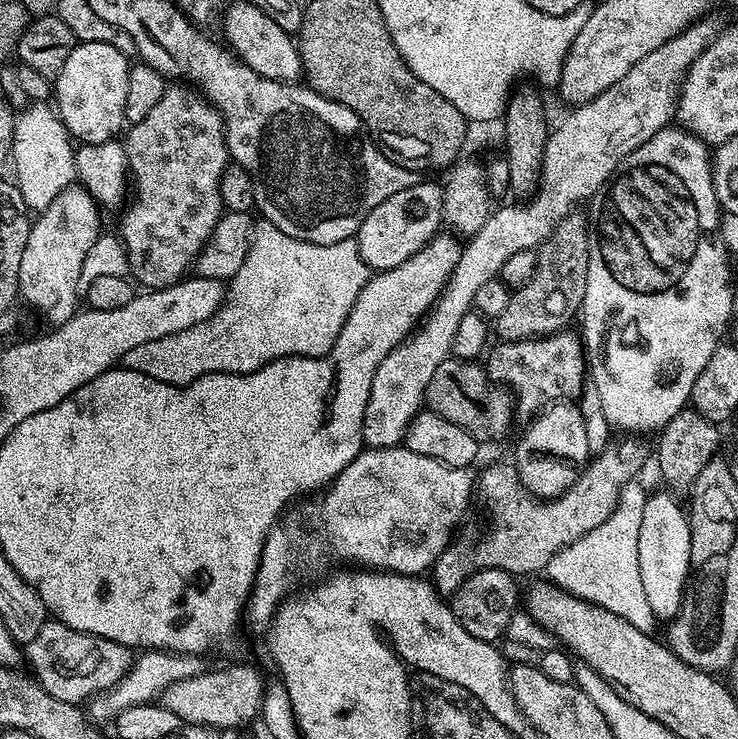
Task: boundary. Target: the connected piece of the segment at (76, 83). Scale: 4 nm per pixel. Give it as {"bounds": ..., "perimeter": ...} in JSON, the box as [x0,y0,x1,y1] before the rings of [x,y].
{"bounds":[54,42,129,144],"perimeter":[[[77,42],[73,46],[70,58],[66,58],[62,70],[54,77],[54,108],[73,141],[97,144],[117,139],[125,131],[129,67],[129,57],[106,42]]]}

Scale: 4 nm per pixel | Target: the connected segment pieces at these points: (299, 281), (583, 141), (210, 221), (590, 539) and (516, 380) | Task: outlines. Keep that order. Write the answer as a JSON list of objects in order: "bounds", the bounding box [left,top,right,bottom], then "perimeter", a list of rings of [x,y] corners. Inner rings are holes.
[{"bounds":[123,219,369,386],"perimeter":[[[261,219],[255,225],[252,245],[248,248],[238,274],[232,276],[226,299],[219,310],[208,320],[178,334],[134,346],[134,350],[125,354],[123,363],[142,374],[150,374],[150,378],[158,378],[158,382],[183,386],[200,376],[215,372],[229,372],[239,376],[257,372],[262,366],[283,356],[322,357],[334,346],[369,275],[368,263],[362,258],[355,239],[333,244],[311,244],[290,238],[290,234],[282,234],[278,226]]]},{"bounds":[364,22,712,448],"perimeter":[[[697,22],[685,32],[680,32],[670,42],[658,46],[658,50],[650,50],[642,62],[638,62],[614,86],[610,86],[602,94],[598,94],[586,104],[581,104],[560,125],[553,127],[548,134],[546,142],[546,154],[542,158],[542,174],[540,175],[540,187],[535,196],[527,202],[520,202],[517,208],[500,208],[493,211],[492,217],[470,237],[466,244],[467,254],[461,255],[458,266],[450,274],[446,286],[442,290],[436,305],[428,311],[422,323],[417,327],[408,339],[403,340],[399,346],[378,366],[374,374],[374,382],[370,386],[370,398],[366,402],[366,414],[364,415],[364,442],[369,448],[394,448],[403,441],[408,432],[410,422],[425,407],[424,395],[430,386],[430,378],[438,370],[438,366],[449,359],[452,351],[452,339],[458,334],[458,322],[467,312],[473,311],[474,294],[485,282],[497,279],[506,266],[506,258],[510,254],[518,254],[518,250],[536,250],[552,234],[553,228],[567,216],[573,215],[572,204],[580,204],[583,200],[591,201],[607,184],[613,172],[622,161],[629,156],[642,142],[650,142],[654,134],[658,134],[664,128],[673,123],[678,107],[678,93],[684,73],[690,65],[696,61],[698,54],[708,49],[712,28],[705,22]]]},{"bounds":[118,82,230,290],"perimeter":[[[180,82],[173,84],[176,84],[173,88],[172,85],[165,87],[162,102],[158,102],[158,106],[154,106],[142,122],[127,129],[128,140],[123,141],[124,152],[128,156],[130,184],[134,192],[136,188],[136,201],[123,209],[125,212],[120,220],[118,235],[128,255],[131,279],[137,285],[144,284],[140,286],[148,290],[168,288],[185,279],[226,211],[220,183],[230,164],[230,157],[228,145],[224,142],[223,115],[199,91],[191,87],[183,88]]]},{"bounds":[544,482,658,634],"perimeter":[[[633,482],[626,489],[626,530],[613,530],[611,523],[604,524],[602,528],[568,544],[562,551],[556,551],[544,570],[547,579],[565,592],[625,617],[632,626],[650,634],[656,630],[658,621],[643,591],[638,561],[638,533],[648,496],[638,485]]]},{"bounds":[487,330,586,418],"perimeter":[[[565,330],[555,332],[553,336],[538,336],[531,340],[505,340],[487,353],[488,375],[497,384],[510,389],[515,411],[519,415],[521,412],[527,418],[532,418],[549,404],[572,402],[580,396],[586,381],[586,351],[583,339],[573,332]]]}]

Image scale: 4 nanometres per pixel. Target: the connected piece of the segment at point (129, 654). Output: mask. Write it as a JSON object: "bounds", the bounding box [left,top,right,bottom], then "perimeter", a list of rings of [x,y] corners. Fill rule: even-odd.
{"bounds":[22,618,134,705],"perimeter":[[[49,618],[22,648],[31,675],[54,698],[67,704],[83,705],[99,692],[112,688],[129,670],[134,659],[133,649],[125,644],[110,642],[110,638],[74,630],[61,620]]]}

